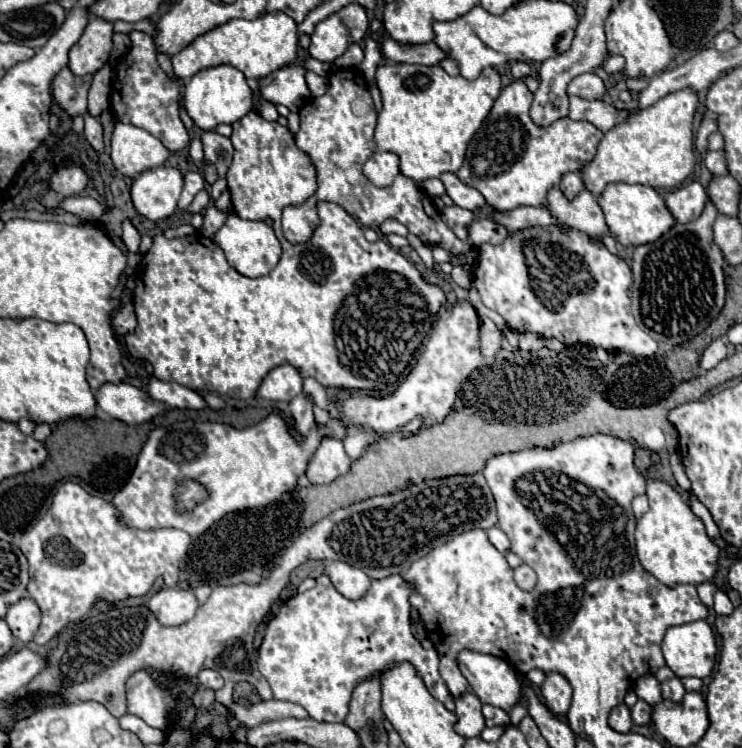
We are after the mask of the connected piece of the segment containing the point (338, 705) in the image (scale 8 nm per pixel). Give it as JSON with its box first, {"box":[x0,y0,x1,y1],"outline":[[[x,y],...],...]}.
{"box":[257,574,455,722],"outline":[[[323,574],[317,578],[317,586],[289,598],[273,616],[267,624],[261,648],[259,648],[259,658],[257,658],[257,668],[259,672],[267,678],[273,696],[277,700],[287,700],[303,706],[307,714],[317,720],[317,722],[345,722],[345,716],[349,712],[349,700],[355,690],[355,686],[363,680],[369,680],[373,676],[381,676],[385,670],[391,670],[395,664],[409,662],[417,670],[417,676],[423,680],[427,686],[429,694],[443,702],[447,710],[455,710],[453,696],[449,694],[443,678],[439,676],[439,656],[437,652],[427,652],[411,634],[411,604],[409,604],[409,594],[411,588],[407,582],[399,576],[387,576],[383,580],[373,580],[369,592],[359,598],[359,600],[347,600],[341,596],[331,580]]]}

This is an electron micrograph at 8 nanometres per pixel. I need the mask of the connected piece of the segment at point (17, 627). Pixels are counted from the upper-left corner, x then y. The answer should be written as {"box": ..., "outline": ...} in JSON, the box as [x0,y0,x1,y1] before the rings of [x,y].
{"box":[5,598,41,642],"outline":[[[21,598],[9,608],[5,620],[17,640],[31,642],[41,624],[41,612],[31,598]]]}

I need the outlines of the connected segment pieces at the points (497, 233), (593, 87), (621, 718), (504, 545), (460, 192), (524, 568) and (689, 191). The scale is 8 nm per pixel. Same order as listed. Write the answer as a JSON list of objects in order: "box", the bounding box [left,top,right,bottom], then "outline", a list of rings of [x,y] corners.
[{"box":[471,218,509,246],"outline":[[[477,218],[473,224],[471,224],[471,244],[475,246],[481,246],[485,242],[491,242],[491,244],[501,244],[503,240],[507,240],[509,236],[509,230],[503,228],[501,224],[489,220],[489,218]]]},{"box":[567,72,607,100],"outline":[[[589,72],[589,74],[579,74],[575,76],[569,86],[567,86],[569,94],[575,94],[579,98],[587,98],[587,100],[601,100],[607,94],[607,88],[603,84],[603,80]]]},{"box":[609,704,633,732],"outline":[[[619,704],[617,708],[613,708],[611,716],[609,716],[609,726],[617,732],[629,732],[633,722],[631,722],[631,714],[629,714],[629,708],[625,704]]]},{"box":[487,526,509,552],"outline":[[[497,526],[489,528],[489,530],[487,530],[487,536],[489,536],[491,544],[493,544],[499,552],[507,552],[507,550],[509,550],[509,538],[507,538],[505,532],[501,532]]]},{"box":[441,174,487,210],"outline":[[[443,174],[441,176],[441,182],[445,184],[447,188],[447,194],[451,196],[451,200],[461,206],[461,208],[467,208],[467,210],[483,210],[487,208],[487,202],[483,198],[481,192],[477,192],[475,188],[463,184],[457,174]]]},{"box":[515,564,537,590],"outline":[[[521,564],[519,568],[515,568],[515,582],[521,590],[533,590],[535,582],[537,582],[537,576],[527,564]]]},{"box":[665,180,707,224],"outline":[[[693,180],[673,192],[667,192],[665,202],[667,202],[671,214],[675,216],[675,220],[679,224],[685,224],[685,222],[691,222],[701,216],[703,206],[707,202],[707,192],[697,180]]]}]

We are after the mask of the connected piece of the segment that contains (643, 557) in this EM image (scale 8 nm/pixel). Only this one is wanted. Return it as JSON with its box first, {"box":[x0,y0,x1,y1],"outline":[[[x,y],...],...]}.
{"box":[635,482,719,588],"outline":[[[647,482],[647,498],[649,512],[637,520],[635,530],[637,556],[643,568],[669,588],[677,584],[709,582],[717,572],[715,562],[719,556],[719,548],[705,534],[703,522],[691,512],[691,508],[667,482]]]}

